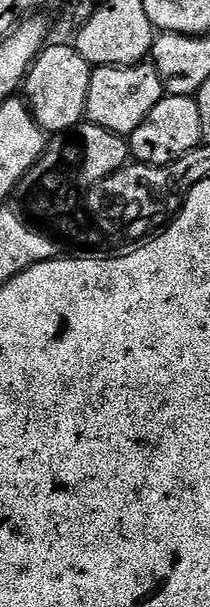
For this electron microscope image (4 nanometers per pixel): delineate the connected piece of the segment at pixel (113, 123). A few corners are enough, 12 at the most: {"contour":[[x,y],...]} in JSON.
{"contour":[[150,61],[96,67],[86,122],[130,137],[164,94]]}

